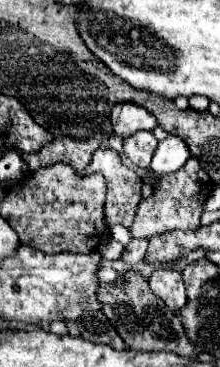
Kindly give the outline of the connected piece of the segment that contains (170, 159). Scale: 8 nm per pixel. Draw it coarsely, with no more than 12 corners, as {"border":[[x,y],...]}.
{"border":[[167,136],[157,146],[151,170],[169,174],[191,158],[179,136]]}

